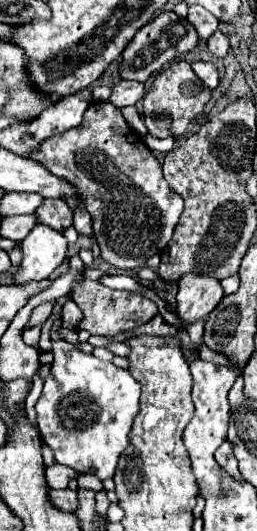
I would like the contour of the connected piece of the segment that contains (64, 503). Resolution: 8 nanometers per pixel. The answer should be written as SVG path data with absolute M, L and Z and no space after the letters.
M71 489L49 491L49 497L55 503L55 507L59 507L61 511L77 511L77 507L79 507L77 491L71 491Z

